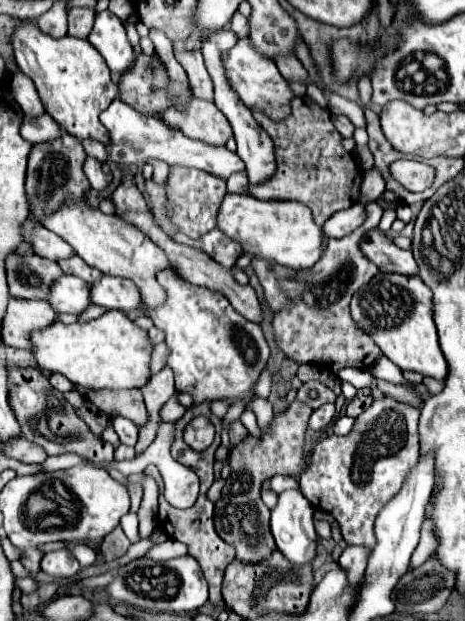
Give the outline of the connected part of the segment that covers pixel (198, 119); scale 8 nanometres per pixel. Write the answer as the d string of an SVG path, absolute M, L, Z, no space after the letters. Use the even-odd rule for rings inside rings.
M193 99L189 107L183 111L163 111L157 115L157 119L177 125L187 137L203 141L207 145L225 145L229 137L233 135L229 121L225 115L217 109L215 103L203 103L199 99Z

